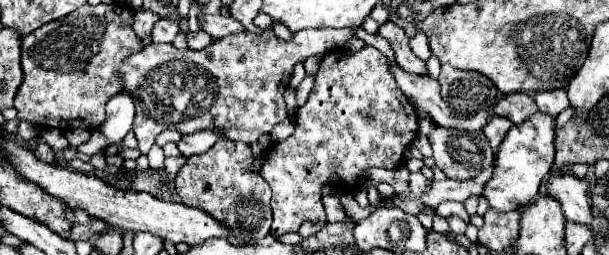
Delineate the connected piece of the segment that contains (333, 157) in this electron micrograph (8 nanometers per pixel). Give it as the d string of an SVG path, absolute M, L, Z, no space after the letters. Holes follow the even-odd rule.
M365 45L357 53L349 51L329 51L315 75L315 85L309 93L309 99L303 107L297 109L297 125L293 135L273 145L265 155L265 165L261 167L261 175L273 189L273 235L279 237L283 233L293 233L297 227L307 221L325 223L325 211L321 209L321 189L325 183L345 183L357 185L363 169L367 167L383 167L395 169L401 165L405 147L417 137L419 119L415 107L407 101L401 89L395 83L395 77L389 71L387 59L375 47ZM305 169L331 169L321 177L309 177L305 185Z

